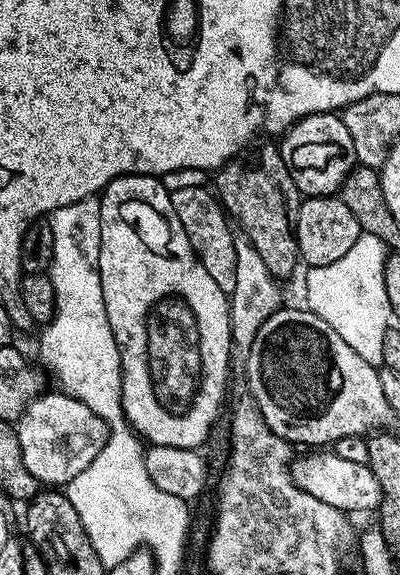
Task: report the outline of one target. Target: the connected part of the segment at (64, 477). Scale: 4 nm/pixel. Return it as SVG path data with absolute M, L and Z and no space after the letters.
M61 390L53 391L47 391L43 395L37 396L24 409L16 421L16 431L20 442L20 454L28 474L36 477L39 485L42 486L65 486L72 478L76 478L76 474L80 474L80 470L89 466L92 458L96 458L96 454L100 454L100 450L104 450L110 437L110 428L99 416L92 414L92 410L88 410L88 406L84 406L84 402L67 396Z

